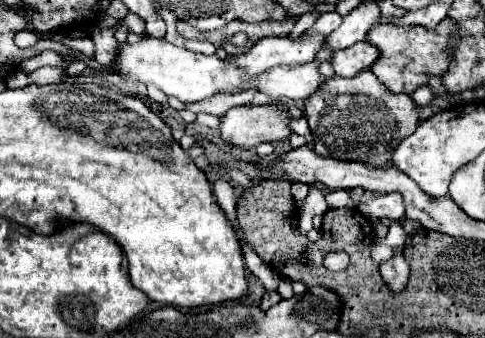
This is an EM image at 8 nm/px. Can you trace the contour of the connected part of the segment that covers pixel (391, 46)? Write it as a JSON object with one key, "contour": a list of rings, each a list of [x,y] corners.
{"contour":[[[447,17],[435,29],[421,25],[393,25],[379,23],[367,33],[367,41],[379,49],[377,61],[371,65],[371,71],[377,79],[393,93],[413,93],[417,87],[425,85],[425,75],[443,75],[449,65],[451,53],[445,53],[447,43],[453,37],[453,21]]]}

